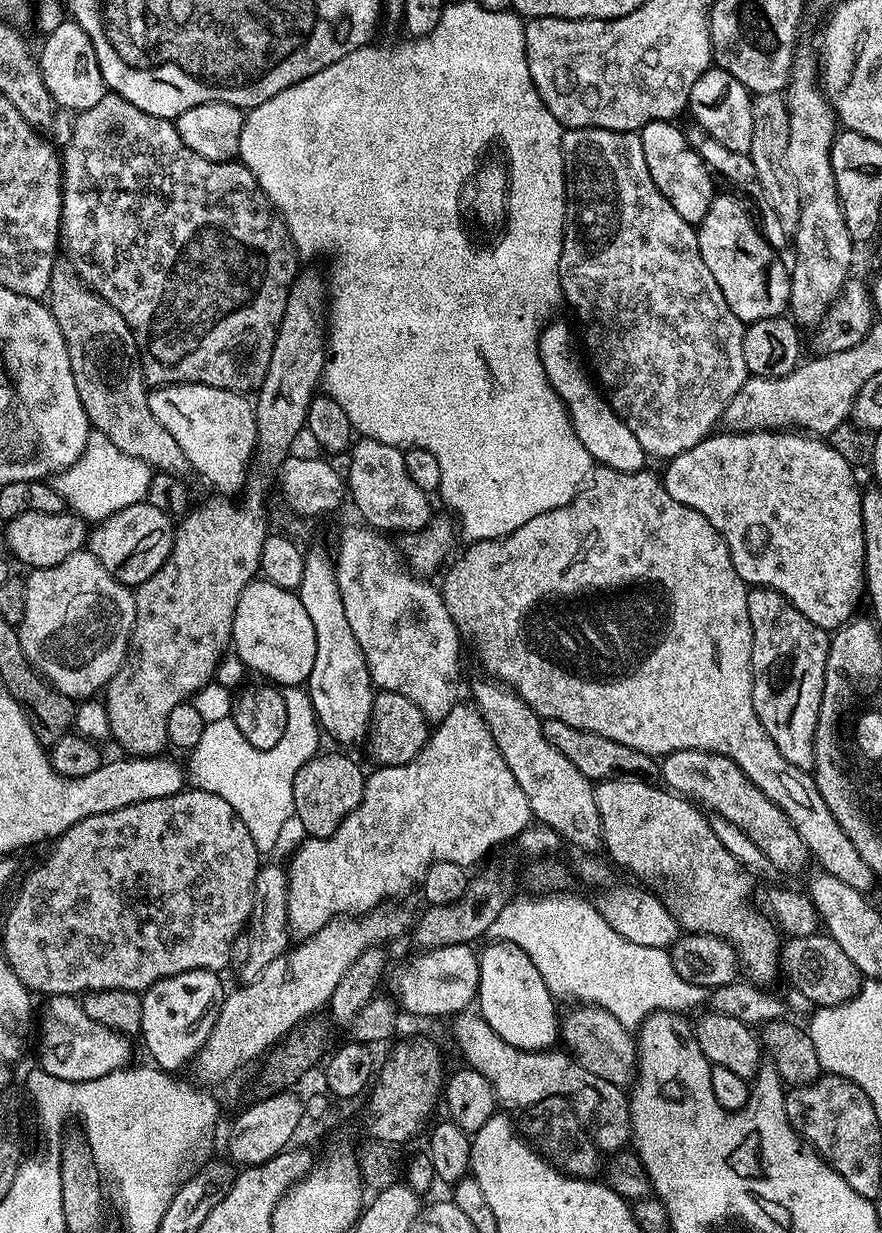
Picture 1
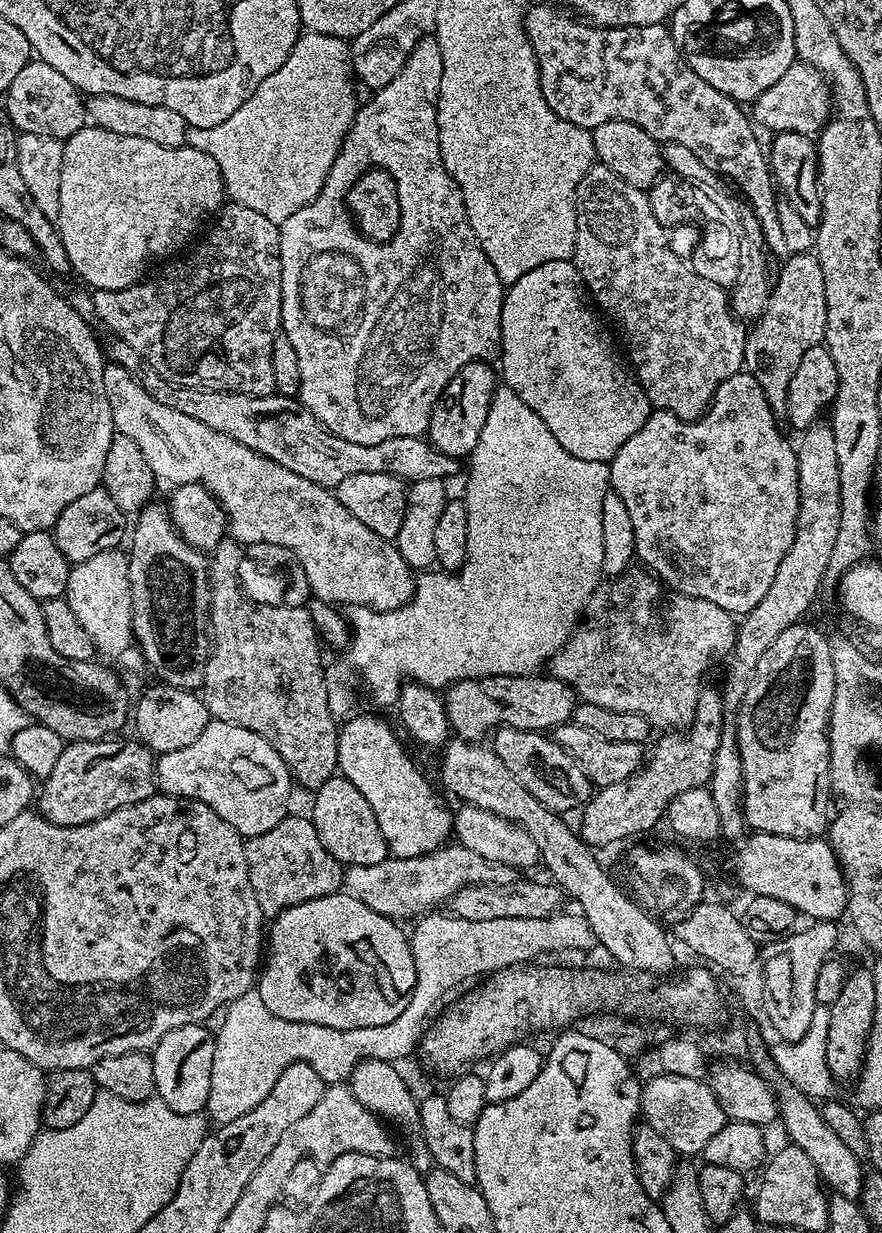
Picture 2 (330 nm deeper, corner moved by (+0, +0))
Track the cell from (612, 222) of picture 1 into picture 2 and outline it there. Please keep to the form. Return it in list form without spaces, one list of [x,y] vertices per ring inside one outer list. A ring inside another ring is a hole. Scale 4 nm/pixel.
[[[593,163],[576,191],[576,269],[599,311],[620,327],[627,363],[634,369],[653,409],[673,412],[681,418],[696,418],[711,403],[717,386],[744,368],[746,336],[743,331],[740,333],[741,325],[732,315],[729,293],[710,282],[710,278],[702,278],[689,261],[687,264],[668,245],[664,232],[665,225],[654,218],[645,189],[630,186],[606,165]]]

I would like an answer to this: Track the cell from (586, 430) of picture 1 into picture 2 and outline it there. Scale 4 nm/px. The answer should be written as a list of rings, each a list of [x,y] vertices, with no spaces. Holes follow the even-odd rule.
[[[551,260],[542,266],[534,266],[534,270],[522,274],[522,278],[507,285],[504,293],[502,322],[500,323],[500,351],[498,353],[498,361],[500,360],[501,366],[504,367],[503,383],[512,388],[514,394],[526,406],[530,406],[530,410],[534,410],[534,414],[538,414],[538,418],[542,418],[542,422],[546,422],[546,426],[550,426],[550,434],[554,434],[554,438],[558,438],[558,442],[562,442],[562,446],[566,450],[570,450],[570,454],[574,454],[574,458],[586,458],[590,462],[611,462],[618,454],[618,450],[622,450],[624,443],[630,438],[634,438],[634,434],[638,434],[638,430],[642,430],[642,426],[654,411],[642,390],[640,381],[635,377],[633,369],[622,359],[618,348],[618,353],[616,353],[616,348],[612,345],[612,336],[604,329],[603,323],[605,324],[605,321],[602,319],[601,313],[594,307],[590,293],[584,286],[584,280],[580,277],[580,271],[576,269],[572,260]]]

